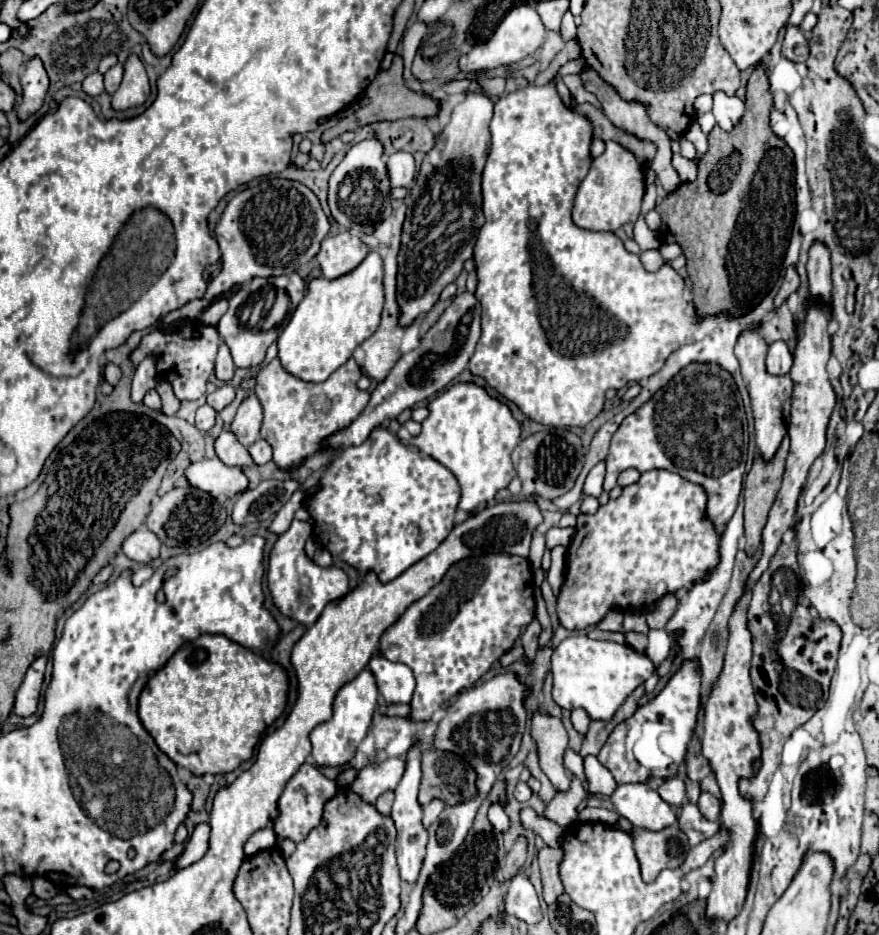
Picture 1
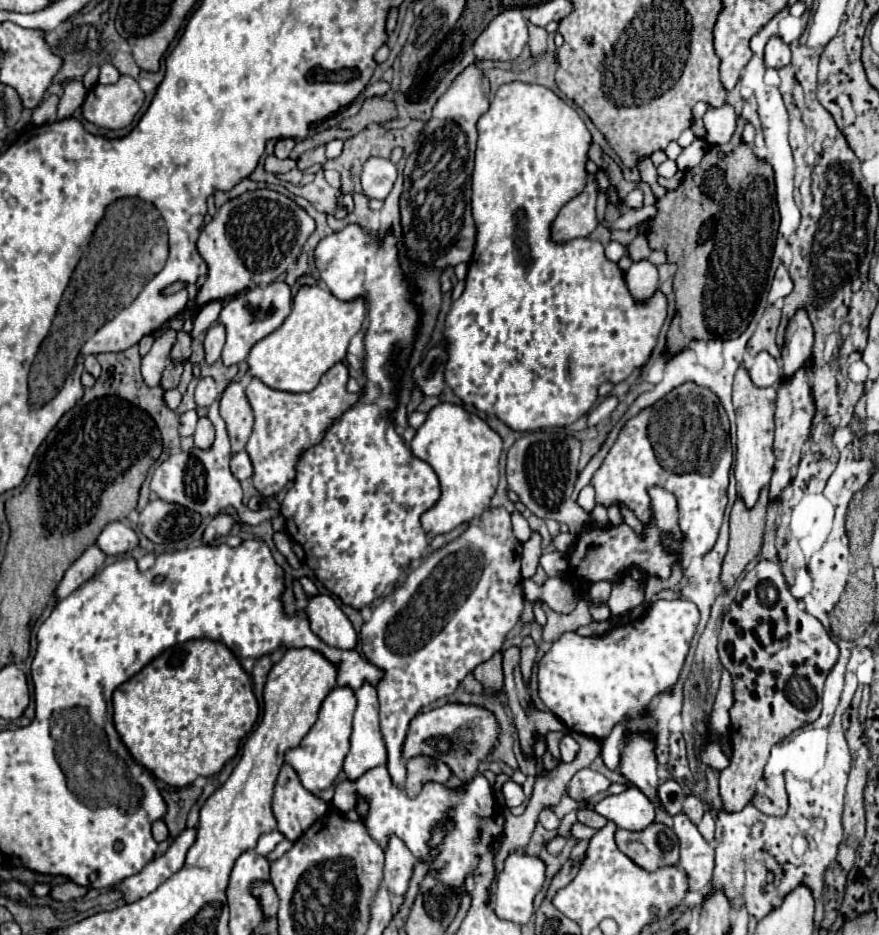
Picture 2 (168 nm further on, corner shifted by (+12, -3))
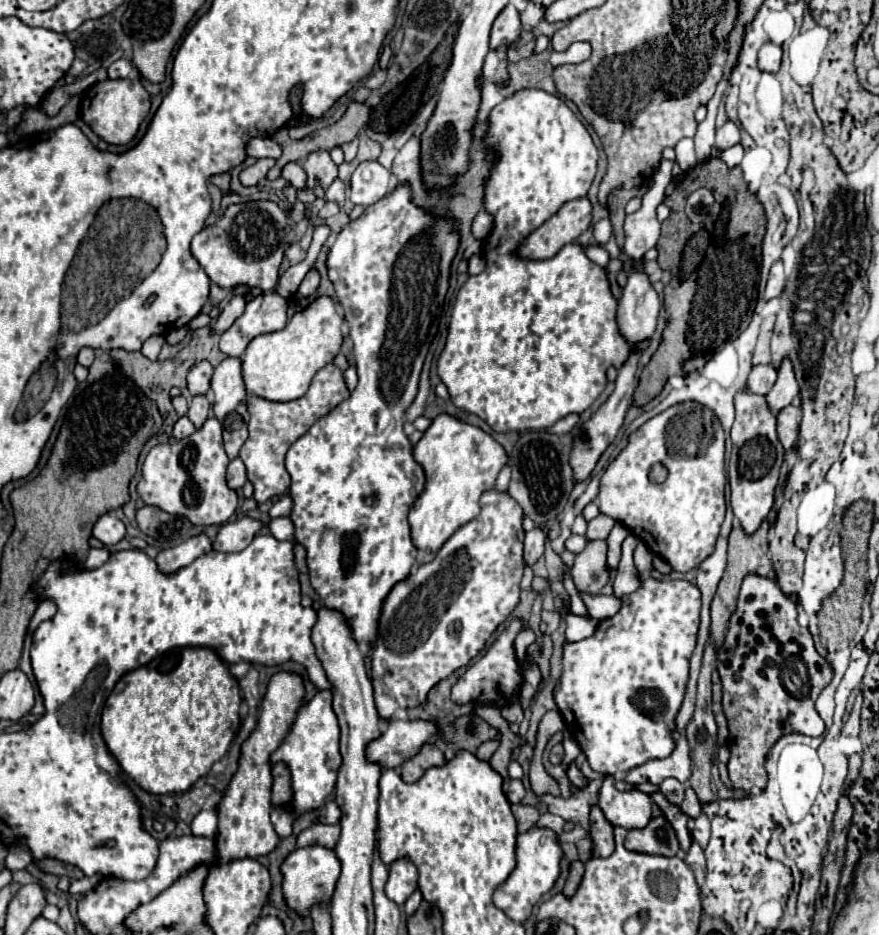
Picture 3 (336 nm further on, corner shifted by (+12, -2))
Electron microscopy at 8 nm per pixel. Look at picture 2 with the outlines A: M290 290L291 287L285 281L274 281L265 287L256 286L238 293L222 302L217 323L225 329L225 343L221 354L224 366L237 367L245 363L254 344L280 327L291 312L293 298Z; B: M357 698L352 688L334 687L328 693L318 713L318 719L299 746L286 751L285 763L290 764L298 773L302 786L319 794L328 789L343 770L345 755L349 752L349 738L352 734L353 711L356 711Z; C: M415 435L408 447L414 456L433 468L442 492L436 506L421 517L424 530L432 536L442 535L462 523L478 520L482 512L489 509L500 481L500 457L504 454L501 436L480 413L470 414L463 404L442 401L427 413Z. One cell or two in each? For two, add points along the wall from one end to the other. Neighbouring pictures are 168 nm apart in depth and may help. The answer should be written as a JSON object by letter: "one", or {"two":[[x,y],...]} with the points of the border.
{"A":"one","B":"one","C":"one"}

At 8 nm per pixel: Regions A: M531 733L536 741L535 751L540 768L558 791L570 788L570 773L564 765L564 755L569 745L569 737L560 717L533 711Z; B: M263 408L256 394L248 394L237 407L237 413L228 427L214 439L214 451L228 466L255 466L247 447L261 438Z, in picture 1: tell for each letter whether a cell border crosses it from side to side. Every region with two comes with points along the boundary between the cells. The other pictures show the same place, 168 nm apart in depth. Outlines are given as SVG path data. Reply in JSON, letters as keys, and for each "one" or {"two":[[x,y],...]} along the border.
{"A":"one","B":{"two":[[228,427],[235,438],[246,448]]}}

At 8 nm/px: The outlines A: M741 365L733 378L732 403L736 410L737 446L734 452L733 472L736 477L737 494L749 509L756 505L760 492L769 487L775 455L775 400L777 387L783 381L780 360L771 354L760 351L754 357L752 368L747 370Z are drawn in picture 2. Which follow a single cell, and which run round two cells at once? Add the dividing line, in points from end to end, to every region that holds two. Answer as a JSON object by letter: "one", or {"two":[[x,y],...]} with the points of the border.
{"A":{"two":[[748,370],[749,377],[755,385],[760,387],[770,385],[776,387]]}}

